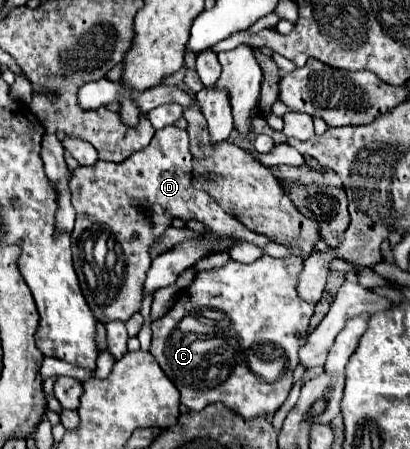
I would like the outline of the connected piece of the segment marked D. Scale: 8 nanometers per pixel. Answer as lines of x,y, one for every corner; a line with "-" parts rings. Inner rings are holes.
175,126
157,130
151,144
135,154
131,154
125,162
103,162
97,160
93,166
81,166
73,172
73,178
69,182
71,188
71,204
75,208
75,228
71,232
73,242
73,266
79,278
79,286
83,290
83,296
93,310
93,316
107,324
113,320
127,322
135,312
141,308
143,298
143,284
145,274
151,266
149,246
151,242
165,232
165,228
171,226
173,218
181,220
197,220
205,224
207,230
221,234
221,236
233,236
240,241
251,242
261,248
273,242
271,238
251,232
245,226
241,226
236,218
223,212
223,208
203,190
193,188
191,184
191,152
189,152
189,136
187,130
179,130

